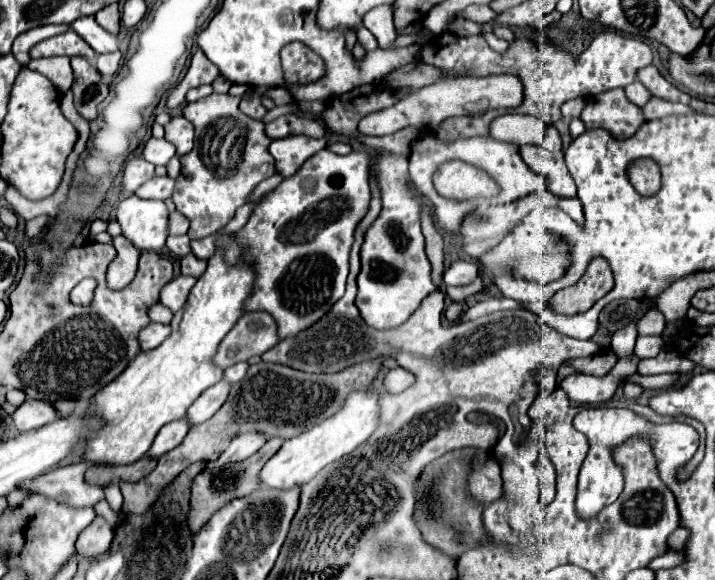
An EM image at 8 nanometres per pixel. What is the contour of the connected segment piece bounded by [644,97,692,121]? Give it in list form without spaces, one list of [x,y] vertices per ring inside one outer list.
[[[652,97],[644,107],[646,121],[660,119],[660,117],[666,117],[666,115],[688,115],[688,113],[692,113],[692,109],[688,105],[668,103],[668,101],[662,101],[662,99],[656,99],[656,97]]]

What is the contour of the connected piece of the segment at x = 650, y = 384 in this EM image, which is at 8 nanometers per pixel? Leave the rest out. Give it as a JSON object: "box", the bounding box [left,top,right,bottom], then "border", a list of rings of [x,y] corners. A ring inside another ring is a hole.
{"box":[624,373,678,389],"border":[[[632,373],[630,377],[626,377],[624,381],[630,381],[630,383],[636,383],[644,389],[662,389],[662,387],[668,387],[672,385],[674,381],[678,379],[678,375],[650,375],[650,377],[644,377],[640,373]]]}

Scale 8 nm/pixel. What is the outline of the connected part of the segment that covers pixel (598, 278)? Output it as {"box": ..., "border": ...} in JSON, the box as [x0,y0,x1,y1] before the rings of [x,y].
{"box":[552,257,614,313],"border":[[[598,257],[590,263],[588,271],[578,285],[572,285],[564,291],[558,291],[552,297],[552,309],[556,313],[582,313],[600,297],[604,297],[614,287],[614,277],[608,263]]]}

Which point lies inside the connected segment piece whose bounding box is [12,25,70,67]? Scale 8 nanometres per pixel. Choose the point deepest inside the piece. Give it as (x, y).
(23, 42)

